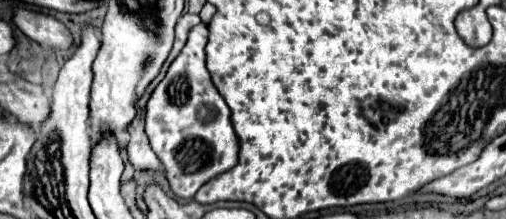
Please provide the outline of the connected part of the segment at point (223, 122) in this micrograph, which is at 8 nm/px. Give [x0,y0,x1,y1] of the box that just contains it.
[146,23,238,199]

